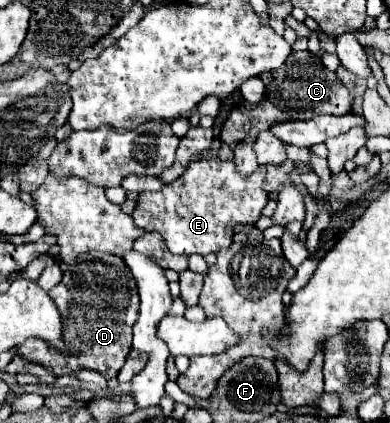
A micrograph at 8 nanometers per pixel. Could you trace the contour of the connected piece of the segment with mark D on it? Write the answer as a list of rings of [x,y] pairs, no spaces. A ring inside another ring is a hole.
[[[83,254],[67,268],[67,272],[63,272],[63,280],[49,292],[49,296],[63,316],[65,342],[81,354],[63,356],[57,348],[51,348],[43,340],[31,338],[17,346],[19,356],[47,366],[47,370],[55,376],[69,374],[69,370],[77,372],[81,368],[95,368],[105,378],[117,376],[131,350],[131,326],[139,314],[139,294],[129,282],[125,262],[115,254]]]

